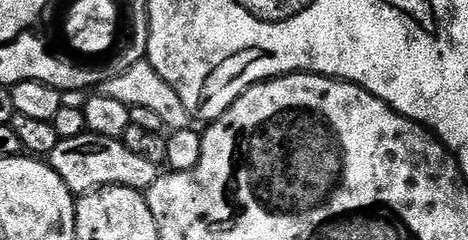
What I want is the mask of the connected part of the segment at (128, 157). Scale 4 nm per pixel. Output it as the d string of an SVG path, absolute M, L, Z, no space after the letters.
M87 131L78 138L60 140L46 160L56 171L58 178L62 178L62 182L66 182L66 186L74 194L87 194L98 188L114 186L146 190L157 178L156 164L147 160L142 153L127 148L124 143L123 139L115 140Z

